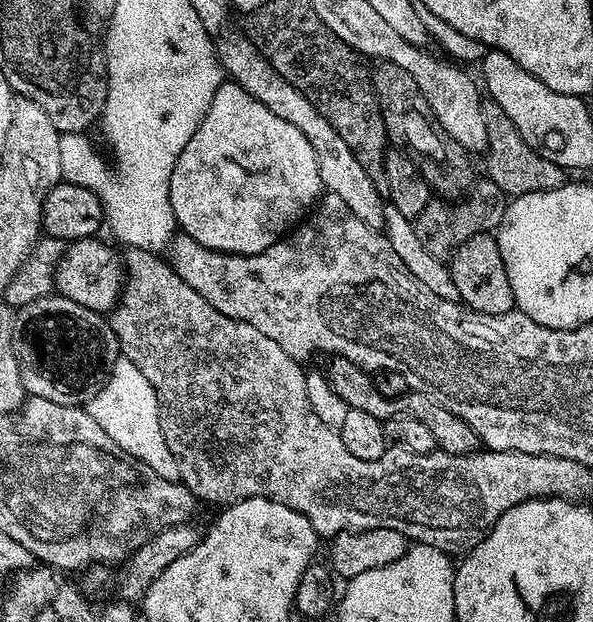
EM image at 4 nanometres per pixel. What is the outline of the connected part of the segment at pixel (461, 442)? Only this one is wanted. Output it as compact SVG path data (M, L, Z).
M341 357L331 358L329 363L328 378L332 389L340 393L340 397L350 406L350 409L364 409L364 413L372 413L372 417L383 421L399 412L408 417L416 417L416 421L421 421L431 431L435 448L439 451L447 451L449 455L471 455L474 451L479 450L480 440L472 429L472 425L468 425L459 415L444 409L436 401L432 401L428 393L407 390L406 394L399 397L398 400L386 399L384 393L375 391L374 376L371 372Z

